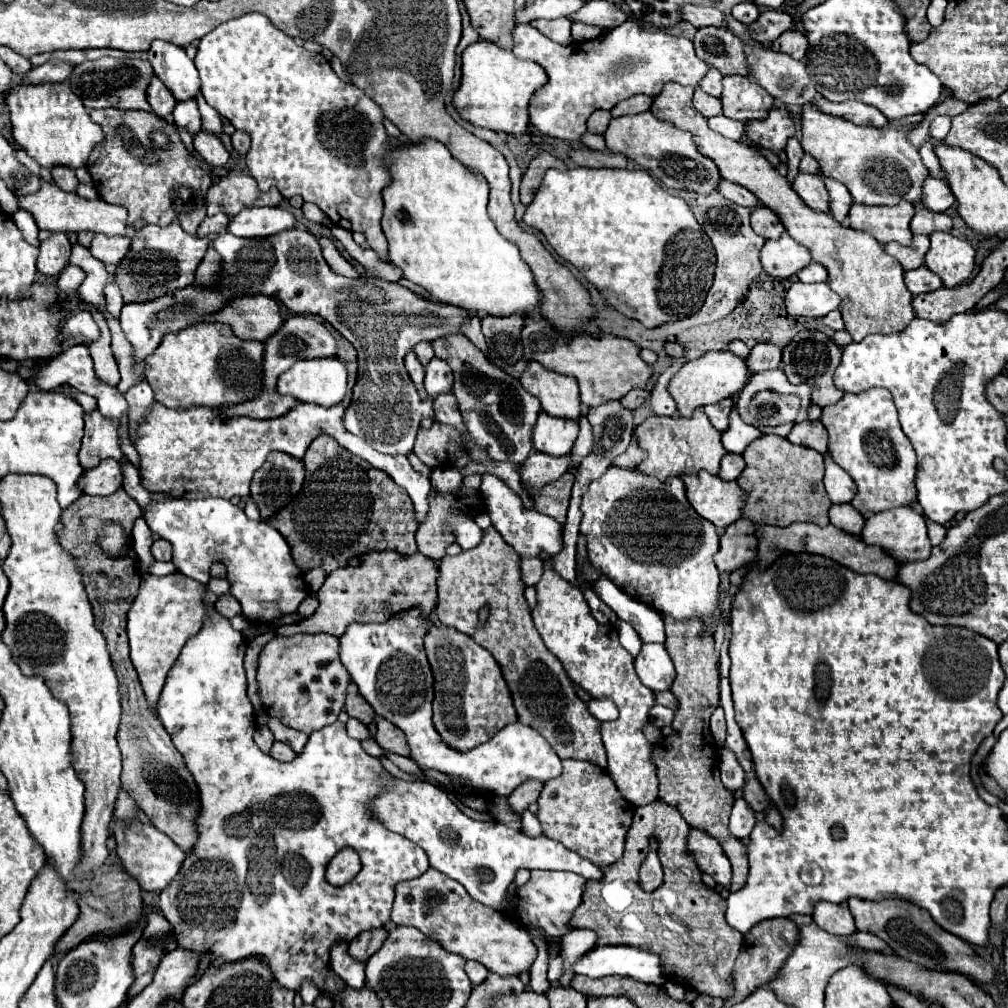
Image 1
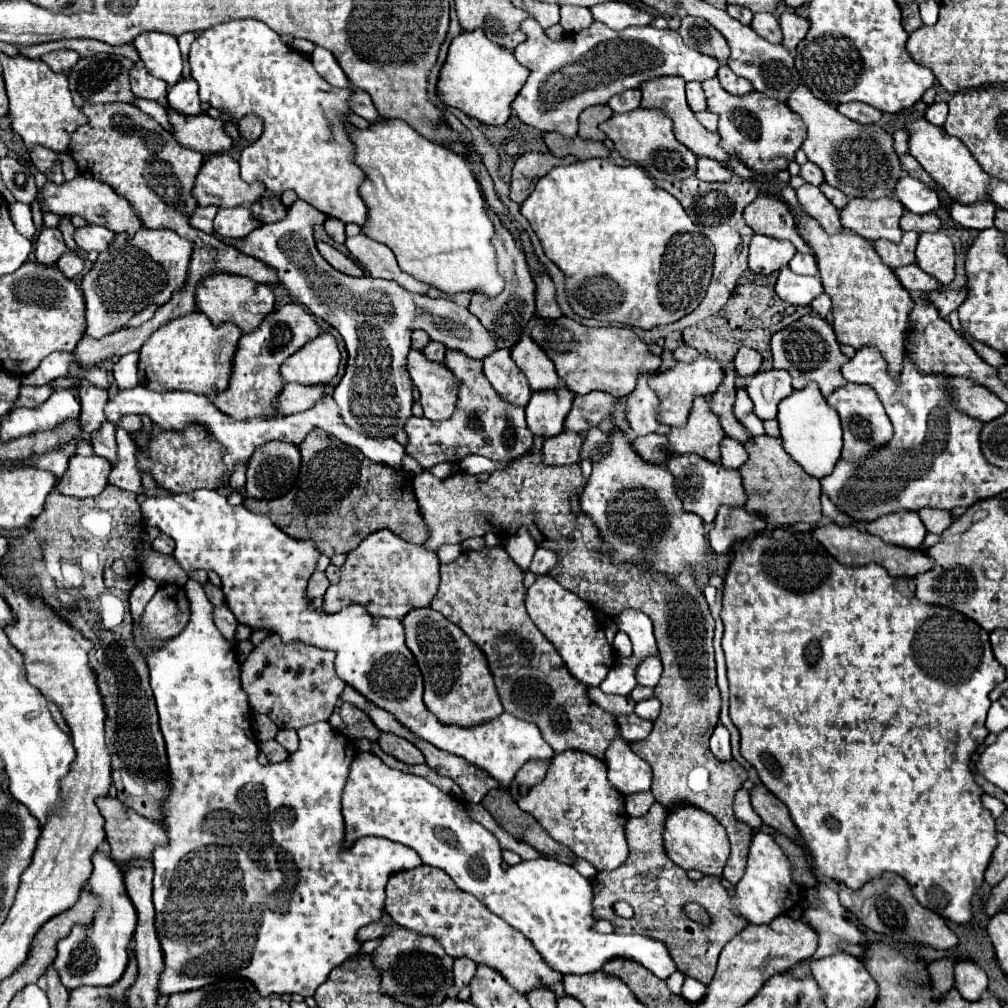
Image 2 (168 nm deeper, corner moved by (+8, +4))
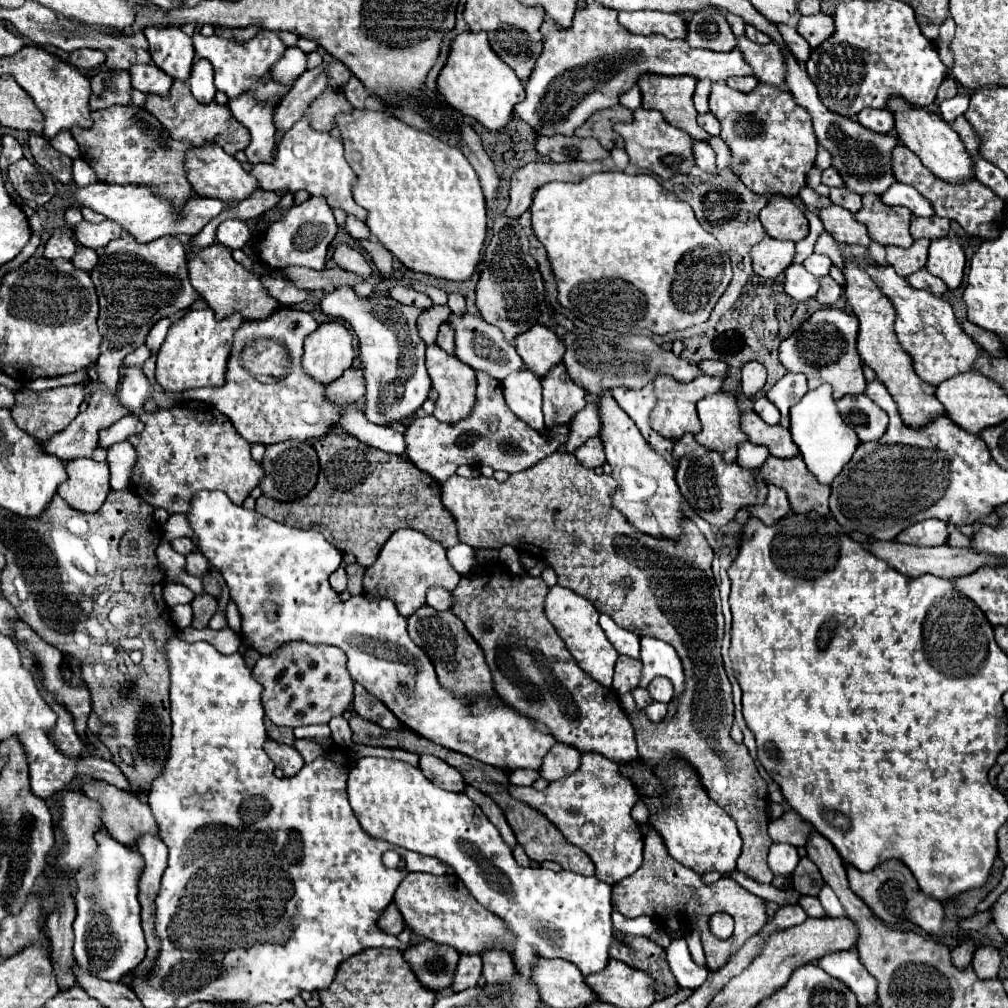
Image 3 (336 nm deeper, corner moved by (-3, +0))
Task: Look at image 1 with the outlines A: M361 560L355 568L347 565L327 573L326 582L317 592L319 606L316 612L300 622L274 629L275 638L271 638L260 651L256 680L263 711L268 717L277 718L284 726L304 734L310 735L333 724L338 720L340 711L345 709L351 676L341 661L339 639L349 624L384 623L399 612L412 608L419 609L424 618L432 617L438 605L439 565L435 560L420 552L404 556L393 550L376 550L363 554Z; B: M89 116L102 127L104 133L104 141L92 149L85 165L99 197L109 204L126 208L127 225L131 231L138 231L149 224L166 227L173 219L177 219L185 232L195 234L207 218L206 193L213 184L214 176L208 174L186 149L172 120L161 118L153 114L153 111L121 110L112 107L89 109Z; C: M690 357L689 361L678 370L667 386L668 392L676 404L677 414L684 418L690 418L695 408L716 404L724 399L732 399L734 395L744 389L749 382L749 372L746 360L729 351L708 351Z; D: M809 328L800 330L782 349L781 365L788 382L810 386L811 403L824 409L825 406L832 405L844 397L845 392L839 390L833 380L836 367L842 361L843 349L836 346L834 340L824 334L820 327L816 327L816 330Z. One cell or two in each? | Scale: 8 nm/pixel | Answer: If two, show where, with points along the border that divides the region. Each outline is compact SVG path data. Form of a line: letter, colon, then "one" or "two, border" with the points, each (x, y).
A: two, border (275, 636), (287, 636), (298, 632), (325, 632), (339, 638)
B: one
C: one
D: one

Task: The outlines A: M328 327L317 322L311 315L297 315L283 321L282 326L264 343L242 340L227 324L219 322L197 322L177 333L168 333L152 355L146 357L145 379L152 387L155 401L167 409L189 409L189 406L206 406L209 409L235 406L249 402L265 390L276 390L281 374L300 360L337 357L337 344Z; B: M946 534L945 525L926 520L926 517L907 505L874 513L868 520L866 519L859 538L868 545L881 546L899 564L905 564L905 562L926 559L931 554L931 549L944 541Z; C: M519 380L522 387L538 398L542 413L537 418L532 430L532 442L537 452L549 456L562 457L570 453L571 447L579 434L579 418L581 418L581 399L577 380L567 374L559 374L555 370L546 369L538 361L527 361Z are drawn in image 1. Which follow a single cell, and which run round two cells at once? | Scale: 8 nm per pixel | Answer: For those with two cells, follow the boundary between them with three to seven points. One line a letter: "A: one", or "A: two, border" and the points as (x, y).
A: two, border (263, 343), (264, 355), (261, 360), (261, 371), (262, 386), (266, 389)
B: two, border (926, 520), (927, 535), (932, 547)
C: two, border (542, 412), (547, 412), (551, 416), (578, 421)

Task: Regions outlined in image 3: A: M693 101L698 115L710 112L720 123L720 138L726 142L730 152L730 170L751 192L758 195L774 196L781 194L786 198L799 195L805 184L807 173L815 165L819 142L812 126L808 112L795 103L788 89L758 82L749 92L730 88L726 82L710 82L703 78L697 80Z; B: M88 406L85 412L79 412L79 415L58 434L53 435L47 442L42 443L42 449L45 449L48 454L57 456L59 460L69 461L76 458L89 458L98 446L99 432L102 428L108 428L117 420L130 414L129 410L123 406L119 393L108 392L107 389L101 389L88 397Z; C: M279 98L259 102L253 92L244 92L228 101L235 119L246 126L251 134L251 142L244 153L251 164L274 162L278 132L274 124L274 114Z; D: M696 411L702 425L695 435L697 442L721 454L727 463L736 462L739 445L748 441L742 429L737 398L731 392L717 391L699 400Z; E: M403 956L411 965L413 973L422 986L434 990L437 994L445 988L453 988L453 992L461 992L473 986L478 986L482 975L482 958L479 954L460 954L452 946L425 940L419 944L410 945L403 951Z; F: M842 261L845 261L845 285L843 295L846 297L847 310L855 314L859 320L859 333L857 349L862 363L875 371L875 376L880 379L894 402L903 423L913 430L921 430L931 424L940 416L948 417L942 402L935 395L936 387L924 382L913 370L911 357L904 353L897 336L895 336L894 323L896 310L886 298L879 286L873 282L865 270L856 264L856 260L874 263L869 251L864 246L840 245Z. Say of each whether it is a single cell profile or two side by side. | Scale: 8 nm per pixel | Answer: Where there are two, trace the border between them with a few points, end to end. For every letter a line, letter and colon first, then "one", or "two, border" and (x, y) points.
A: two, border (712, 83), (708, 98), (708, 108), (710, 110)
B: one
C: one
D: one
E: two, border (460, 954), (454, 970), (450, 986)
F: one

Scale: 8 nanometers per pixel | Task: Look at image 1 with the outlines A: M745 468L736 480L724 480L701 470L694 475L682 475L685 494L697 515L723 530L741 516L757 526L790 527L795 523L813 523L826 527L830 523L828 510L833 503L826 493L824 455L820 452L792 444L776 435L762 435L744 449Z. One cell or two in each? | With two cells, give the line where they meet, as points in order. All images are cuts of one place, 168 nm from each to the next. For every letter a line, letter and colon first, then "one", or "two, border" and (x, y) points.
A: two, border (736, 480), (737, 485), (744, 492), (744, 504), (741, 510), (743, 515)

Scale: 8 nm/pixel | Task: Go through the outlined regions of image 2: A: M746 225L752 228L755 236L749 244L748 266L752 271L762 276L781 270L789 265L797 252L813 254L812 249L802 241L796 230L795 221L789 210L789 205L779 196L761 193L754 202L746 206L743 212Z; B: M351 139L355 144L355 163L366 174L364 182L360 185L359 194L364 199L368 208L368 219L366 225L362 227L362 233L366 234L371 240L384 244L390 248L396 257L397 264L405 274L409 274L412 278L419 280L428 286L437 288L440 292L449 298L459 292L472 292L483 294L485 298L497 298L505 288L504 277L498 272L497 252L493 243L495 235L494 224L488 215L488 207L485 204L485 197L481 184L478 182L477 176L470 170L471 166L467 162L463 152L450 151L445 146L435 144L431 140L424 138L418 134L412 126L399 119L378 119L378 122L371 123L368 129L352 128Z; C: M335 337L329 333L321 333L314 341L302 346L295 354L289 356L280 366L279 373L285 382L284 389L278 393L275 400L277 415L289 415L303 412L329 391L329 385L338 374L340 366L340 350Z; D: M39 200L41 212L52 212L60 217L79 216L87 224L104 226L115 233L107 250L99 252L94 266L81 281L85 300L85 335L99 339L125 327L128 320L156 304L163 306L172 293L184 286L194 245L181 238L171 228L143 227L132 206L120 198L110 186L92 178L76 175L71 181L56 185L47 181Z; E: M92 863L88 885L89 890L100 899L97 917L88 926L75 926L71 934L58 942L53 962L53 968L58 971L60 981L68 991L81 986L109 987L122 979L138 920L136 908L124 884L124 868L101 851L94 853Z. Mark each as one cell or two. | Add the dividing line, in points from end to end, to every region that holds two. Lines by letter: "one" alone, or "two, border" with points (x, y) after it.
A: two, border (755, 234), (788, 239), (797, 251)
B: one
C: two, border (285, 383), (320, 384), (328, 388)
D: two, border (143, 227), (140, 227), (132, 235), (125, 231), (118, 232), (115, 235)
E: one

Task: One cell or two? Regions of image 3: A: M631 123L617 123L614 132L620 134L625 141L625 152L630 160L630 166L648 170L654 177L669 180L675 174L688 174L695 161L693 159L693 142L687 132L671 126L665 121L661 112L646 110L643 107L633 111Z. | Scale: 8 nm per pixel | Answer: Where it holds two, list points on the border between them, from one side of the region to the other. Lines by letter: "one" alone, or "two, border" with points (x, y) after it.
A: one

